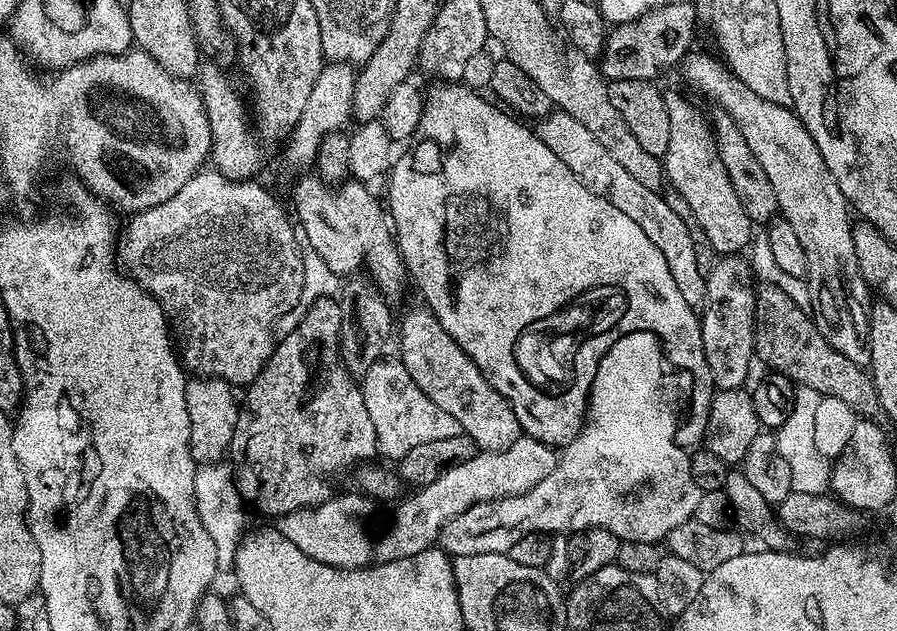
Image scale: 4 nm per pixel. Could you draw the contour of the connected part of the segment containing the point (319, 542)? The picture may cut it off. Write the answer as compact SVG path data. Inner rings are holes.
M355 490L345 496L333 494L316 508L294 510L279 517L278 531L302 554L335 568L367 568L374 556L374 536L368 533L368 519L372 516L374 500L364 492Z

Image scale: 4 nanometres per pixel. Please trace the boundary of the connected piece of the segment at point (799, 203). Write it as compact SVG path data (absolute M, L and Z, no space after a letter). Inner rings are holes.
M689 51L682 61L684 76L710 99L717 100L715 103L734 118L738 130L742 130L742 138L746 138L746 146L750 146L750 154L754 154L762 170L766 170L779 215L794 226L794 234L798 234L798 242L802 242L808 267L806 283L812 299L810 315L822 338L826 338L838 354L846 354L850 362L871 365L869 313L866 311L870 289L858 270L858 254L854 254L853 221L848 220L850 205L842 190L838 190L838 182L834 182L826 158L822 158L814 138L810 138L810 130L806 130L791 108L766 102L766 98L754 94L746 82L738 79L723 59L715 60L708 52L696 51Z

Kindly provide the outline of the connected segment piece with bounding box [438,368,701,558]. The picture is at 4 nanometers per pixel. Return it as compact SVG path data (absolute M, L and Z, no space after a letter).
M604 368L604 372L600 372L599 380L596 381L596 404L600 404L600 408L596 408L596 416L592 416L592 424L587 424L588 430L584 432L581 439L576 439L577 444L573 444L571 451L562 452L556 461L555 470L546 478L542 478L542 482L538 482L538 486L530 486L530 490L526 490L524 494L498 498L490 502L478 502L474 506L470 506L470 510L458 514L458 518L450 518L450 522L446 522L440 535L439 547L452 558L466 554L507 553L510 546L514 546L514 542L518 542L518 538L526 538L526 534L534 534L535 532L541 534L583 534L590 528L610 530L622 542L629 540L630 542L650 542L659 545L675 527L693 519L700 501L701 491L694 482L694 474L690 474L692 457L678 443L677 424L674 416L668 416L668 408L664 408L664 404L660 404L660 416L656 416L656 420L652 420L652 416L608 416L608 412L604 412L604 404L608 404L608 408L616 408L616 388L620 388L620 392L624 392L624 380L620 380L620 376L616 376L616 384L612 384L612 376L608 376L608 368Z

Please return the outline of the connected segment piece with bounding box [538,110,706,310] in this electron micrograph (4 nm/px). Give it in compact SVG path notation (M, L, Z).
M553 110L539 121L539 143L550 146L550 150L557 158L562 158L570 170L574 170L576 179L586 190L598 194L598 198L606 198L622 214L626 214L633 222L638 222L642 230L646 230L646 238L662 250L662 258L666 258L666 266L670 266L670 274L674 277L682 298L691 308L703 309L706 298L706 277L698 270L698 261L694 255L694 241L690 238L690 230L670 206L666 206L663 195L654 190L646 190L642 182L638 182L620 163L610 155L604 147L578 122L578 118L570 118L570 114L559 110Z

